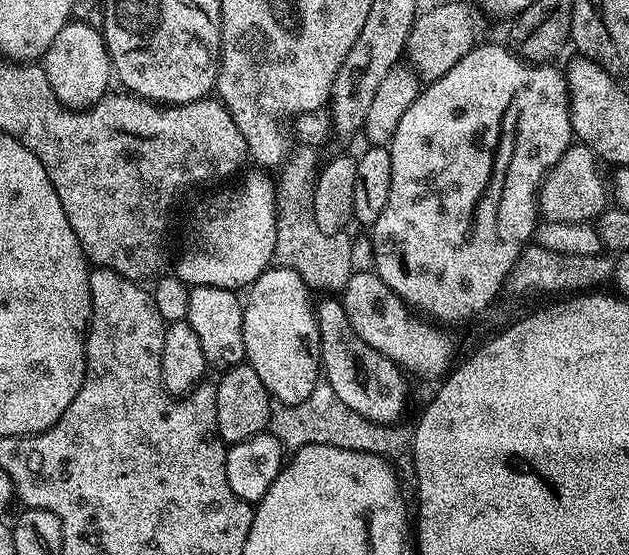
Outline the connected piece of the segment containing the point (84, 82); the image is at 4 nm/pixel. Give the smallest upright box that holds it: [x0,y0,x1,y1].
[41,20,113,112]

